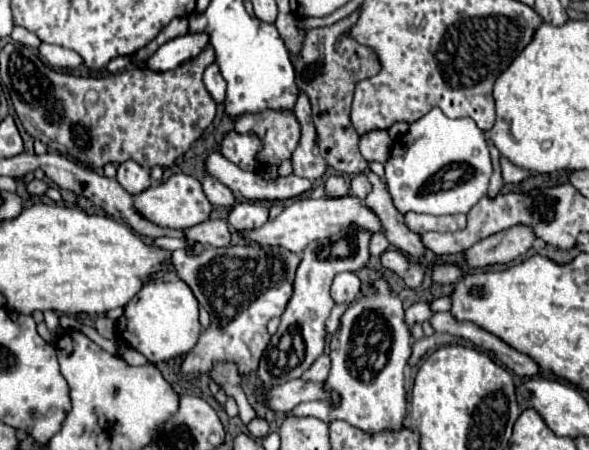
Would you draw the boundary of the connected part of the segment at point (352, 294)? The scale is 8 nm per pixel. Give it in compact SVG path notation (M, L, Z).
M342 272L334 278L332 282L332 300L336 304L344 304L344 302L352 302L358 294L360 294L360 280L354 272Z

